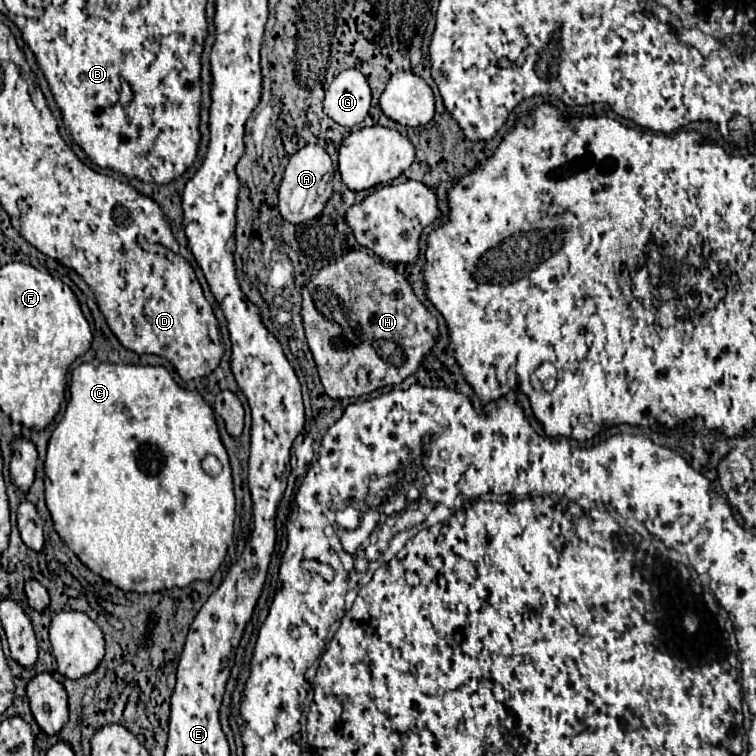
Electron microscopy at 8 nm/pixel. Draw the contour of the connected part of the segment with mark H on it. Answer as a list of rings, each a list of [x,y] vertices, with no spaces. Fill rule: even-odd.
[[[350,251],[318,271],[302,291],[302,319],[322,385],[332,399],[400,385],[420,369],[438,337],[438,319],[416,297],[406,277],[362,251]]]

